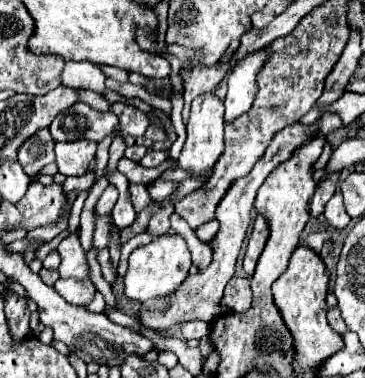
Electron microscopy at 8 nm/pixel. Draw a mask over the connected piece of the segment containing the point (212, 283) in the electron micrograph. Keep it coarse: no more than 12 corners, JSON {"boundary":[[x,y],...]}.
{"boundary":[[336,114],[276,132],[252,172],[216,208],[212,262],[172,296],[140,304],[142,328],[166,332],[218,318],[250,210],[266,176]]}

